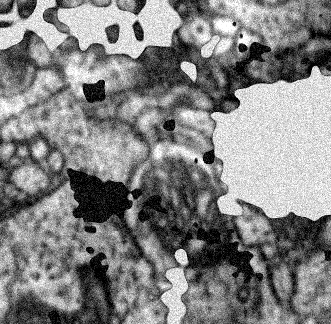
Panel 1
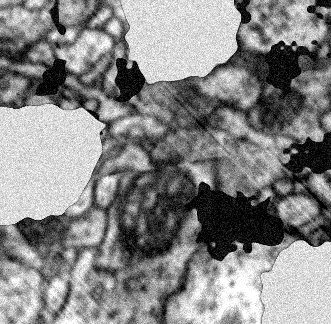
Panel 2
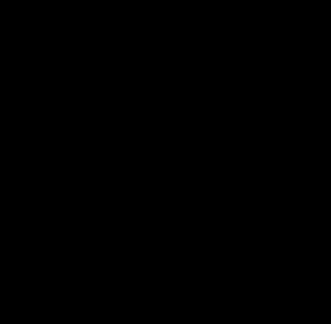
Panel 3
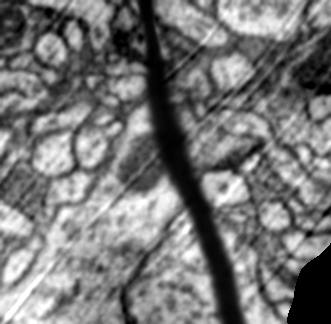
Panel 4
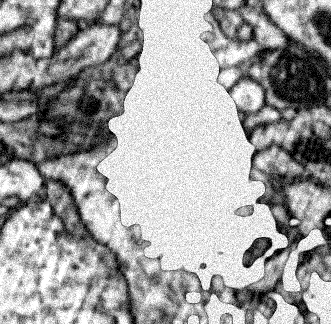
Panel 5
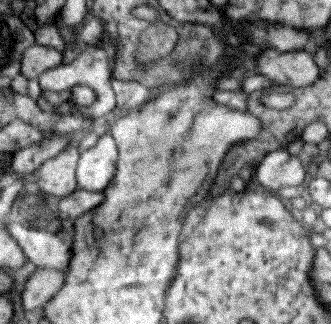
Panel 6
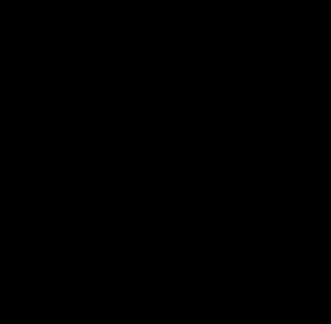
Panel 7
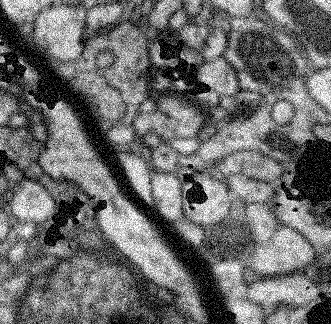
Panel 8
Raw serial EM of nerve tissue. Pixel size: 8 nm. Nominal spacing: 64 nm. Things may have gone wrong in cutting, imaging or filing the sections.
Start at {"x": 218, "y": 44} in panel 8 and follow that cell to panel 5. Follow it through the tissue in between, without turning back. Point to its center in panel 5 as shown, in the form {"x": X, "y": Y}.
{"x": 225, "y": 79}

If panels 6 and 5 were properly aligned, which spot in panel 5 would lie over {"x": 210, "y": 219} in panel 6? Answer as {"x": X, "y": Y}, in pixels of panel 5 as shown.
{"x": 88, "y": 261}

